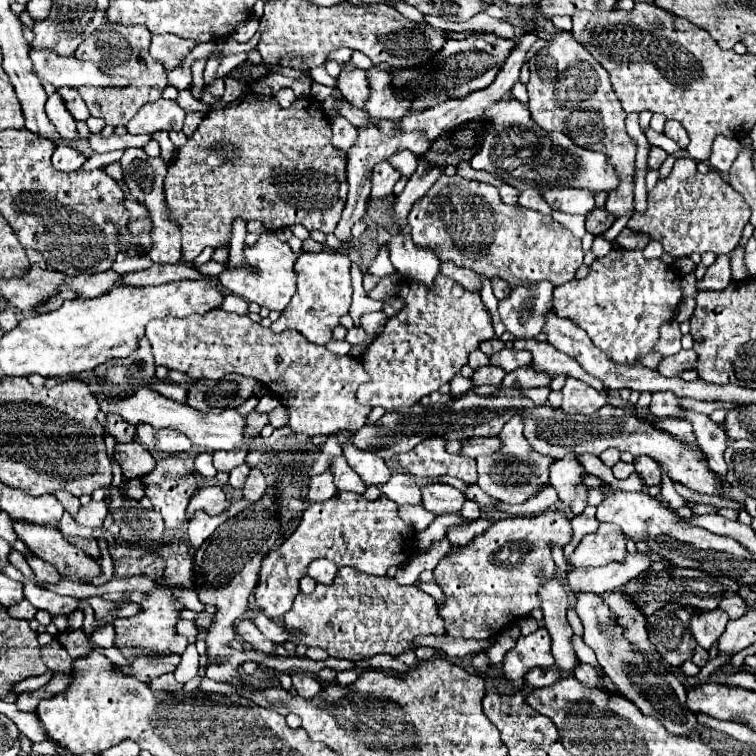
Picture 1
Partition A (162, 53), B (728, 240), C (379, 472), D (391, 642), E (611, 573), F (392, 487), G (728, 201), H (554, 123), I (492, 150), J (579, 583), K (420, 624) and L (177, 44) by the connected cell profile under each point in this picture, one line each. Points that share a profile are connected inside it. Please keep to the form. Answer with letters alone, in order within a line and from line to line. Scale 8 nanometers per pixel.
A L
B G
C
D K
E J
F
H
I

